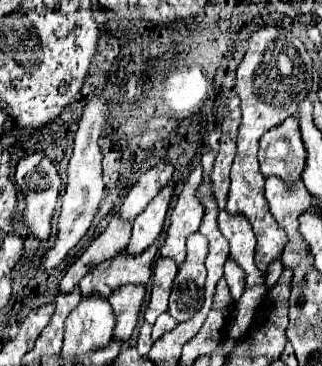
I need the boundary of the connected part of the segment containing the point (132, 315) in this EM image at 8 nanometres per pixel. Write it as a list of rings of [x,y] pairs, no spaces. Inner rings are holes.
[[[125,284],[111,292],[109,302],[117,316],[117,326],[115,326],[115,334],[113,334],[115,338],[119,338],[123,342],[129,340],[129,336],[137,324],[139,312],[141,312],[143,296],[145,296],[145,286],[139,286],[139,284]]]

